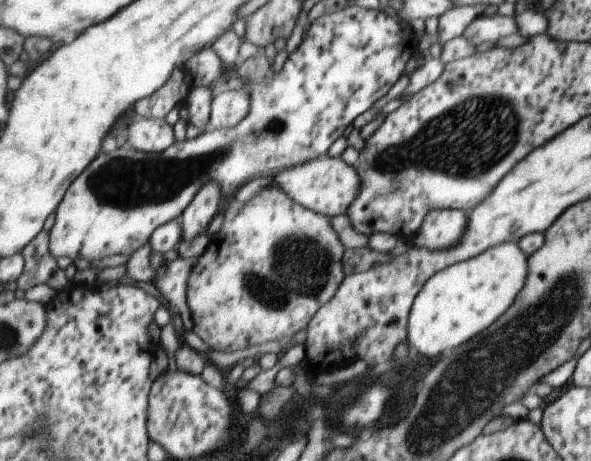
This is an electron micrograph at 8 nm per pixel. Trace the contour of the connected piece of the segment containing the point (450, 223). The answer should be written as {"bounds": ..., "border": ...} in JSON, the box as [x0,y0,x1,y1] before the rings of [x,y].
{"bounds":[411,208,468,251],"border":[[[431,208],[411,237],[411,243],[418,248],[435,251],[447,249],[460,240],[468,226],[466,221],[463,210]]]}

